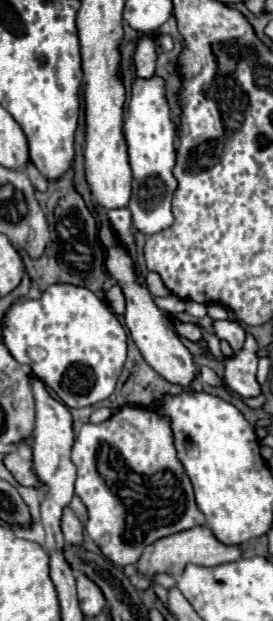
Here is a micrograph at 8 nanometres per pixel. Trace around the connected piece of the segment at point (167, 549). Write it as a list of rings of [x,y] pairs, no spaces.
[[[200,525],[200,527],[188,529],[184,533],[174,533],[174,535],[162,537],[160,541],[148,545],[148,549],[144,549],[136,567],[142,575],[168,573],[172,577],[180,577],[180,573],[184,571],[184,567],[188,563],[202,565],[202,567],[216,567],[216,565],[222,565],[222,563],[238,561],[242,555],[244,555],[244,545],[224,545],[212,535],[212,531],[206,525]]]

